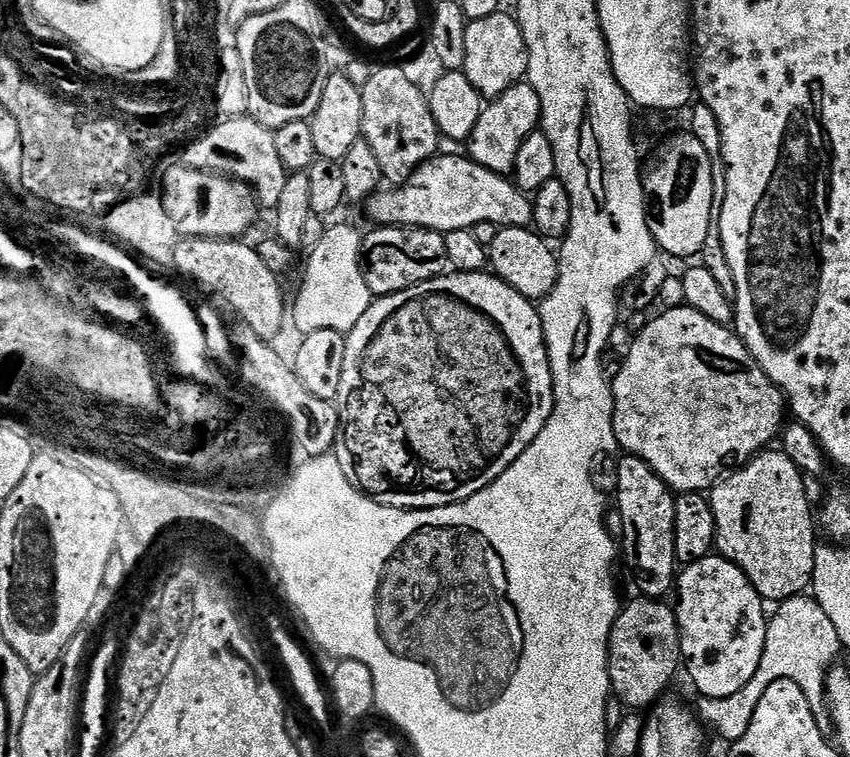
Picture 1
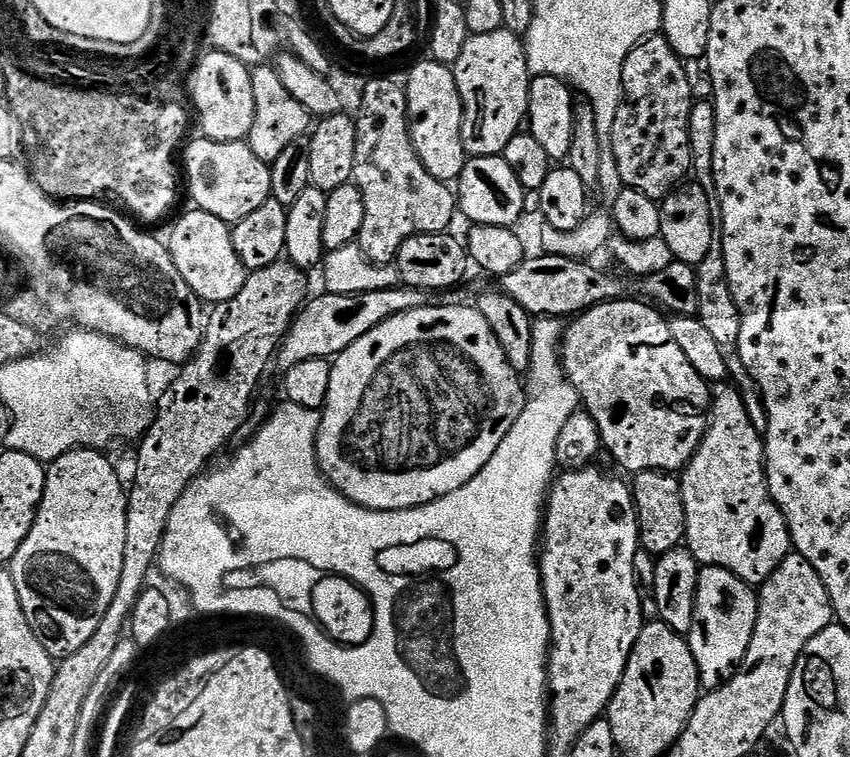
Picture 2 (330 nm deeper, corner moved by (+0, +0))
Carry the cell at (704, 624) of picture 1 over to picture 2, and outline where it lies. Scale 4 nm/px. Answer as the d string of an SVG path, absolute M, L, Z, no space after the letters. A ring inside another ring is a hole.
M715 566L701 567L692 629L686 633L694 662L698 666L700 687L704 690L720 688L727 684L744 661L750 638L756 629L757 593L753 585L735 576L730 570Z

